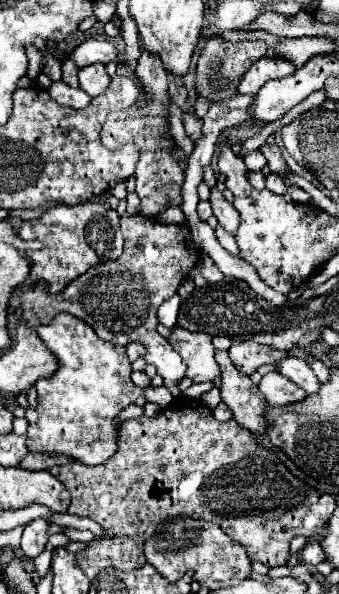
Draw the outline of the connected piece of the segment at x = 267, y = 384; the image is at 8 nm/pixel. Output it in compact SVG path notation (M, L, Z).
M270 372L270 374L262 376L262 382L260 382L258 388L260 388L260 392L264 394L264 398L268 400L270 406L292 404L292 402L304 400L308 396L302 388L298 388L294 382L286 380L278 372Z

